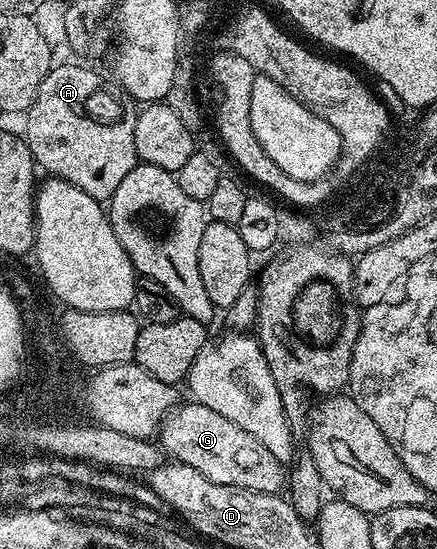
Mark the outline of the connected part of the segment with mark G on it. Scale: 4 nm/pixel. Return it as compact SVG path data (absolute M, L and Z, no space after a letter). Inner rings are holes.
M184 403L174 407L161 423L159 446L170 460L191 465L191 469L203 473L207 481L215 481L215 485L231 485L272 495L286 486L286 468L260 441L255 441L247 429L239 429L235 421L227 421L227 417L215 413L215 409L207 409L207 405Z

